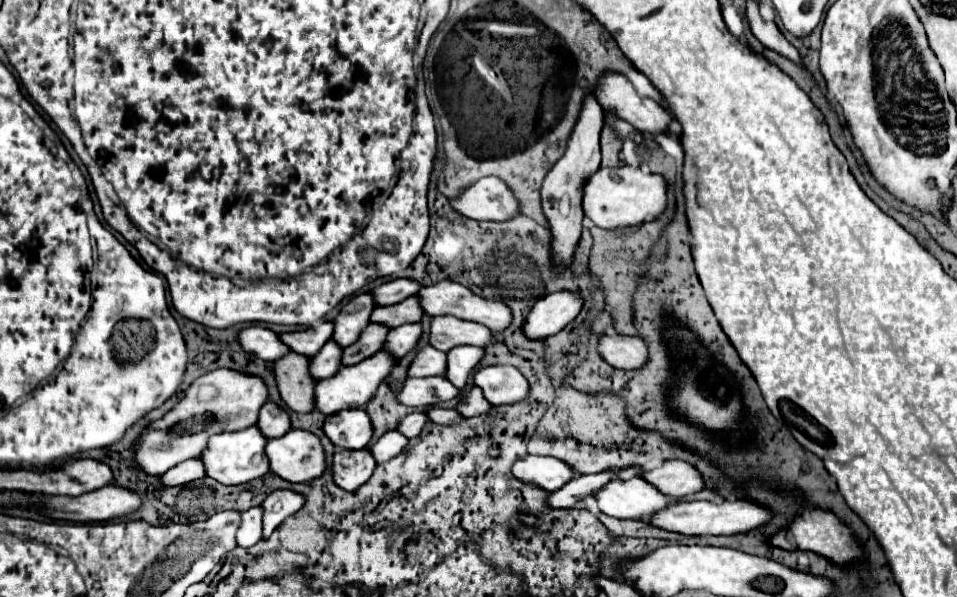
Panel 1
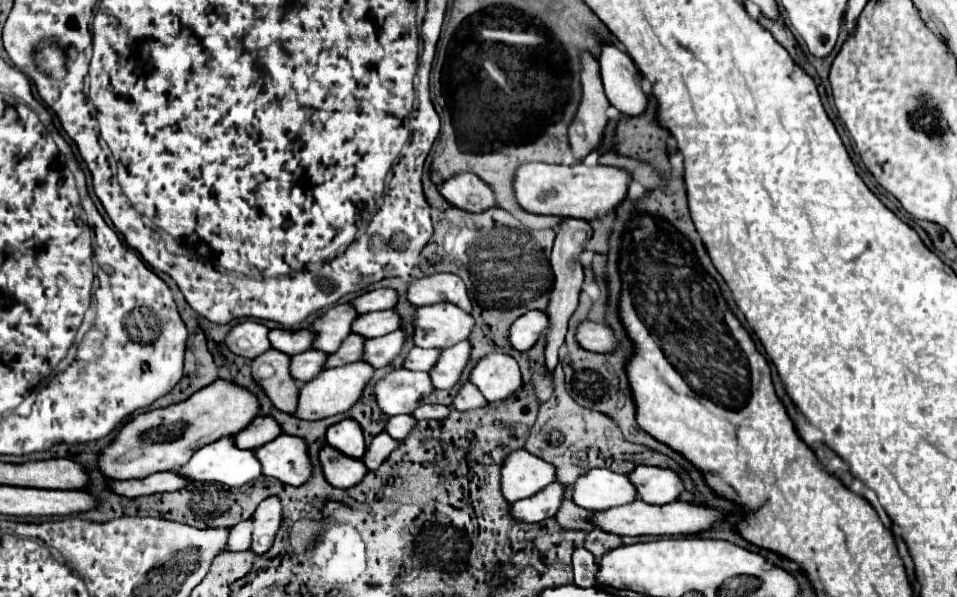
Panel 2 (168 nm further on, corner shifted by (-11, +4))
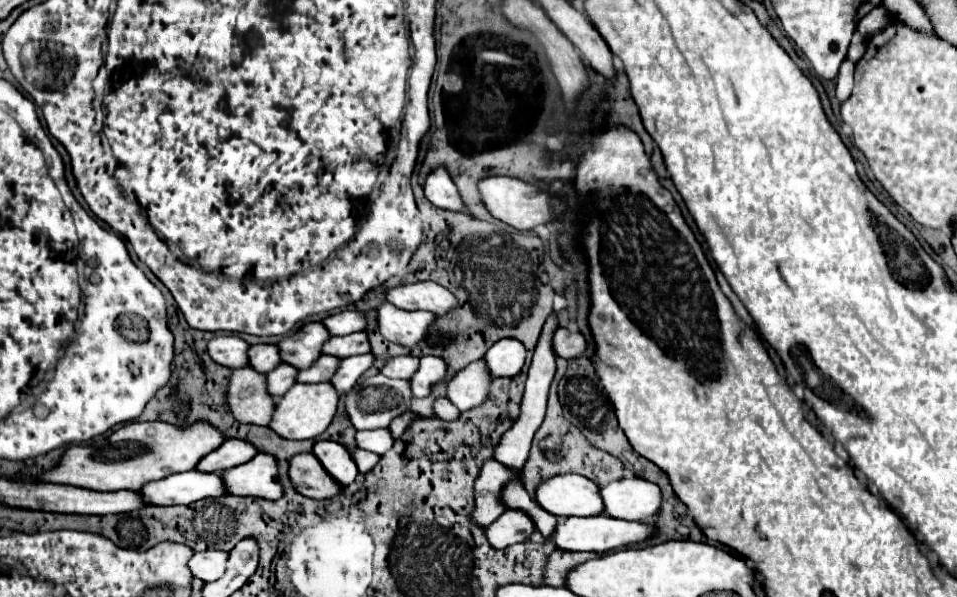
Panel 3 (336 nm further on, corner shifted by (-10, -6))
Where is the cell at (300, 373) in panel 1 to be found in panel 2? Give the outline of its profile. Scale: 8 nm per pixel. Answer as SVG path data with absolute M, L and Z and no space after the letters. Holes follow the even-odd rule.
M268 349L252 361L252 379L262 387L262 391L268 395L270 403L278 411L294 413L298 385L290 377L288 367L290 367L288 355L276 351L276 349ZM266 367L270 367L272 371L268 373Z

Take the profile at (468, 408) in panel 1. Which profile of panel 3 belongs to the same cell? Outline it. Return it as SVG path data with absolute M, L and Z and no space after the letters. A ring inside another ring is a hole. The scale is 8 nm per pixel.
M447 397L437 399L435 405L433 405L433 409L435 409L435 415L437 415L439 419L443 419L443 421L457 421L459 415L461 415L459 409L457 409Z

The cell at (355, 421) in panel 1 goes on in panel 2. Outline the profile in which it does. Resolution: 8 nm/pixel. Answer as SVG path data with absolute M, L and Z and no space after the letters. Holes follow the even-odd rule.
M344 419L332 425L326 431L326 443L352 459L360 459L366 451L362 429L354 419Z

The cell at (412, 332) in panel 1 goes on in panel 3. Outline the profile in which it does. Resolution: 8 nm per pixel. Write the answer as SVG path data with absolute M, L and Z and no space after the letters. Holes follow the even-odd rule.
M365 353L359 357L347 357L341 361L339 371L335 373L335 379L331 379L335 383L335 387L339 387L339 393L347 393L361 375L367 373L367 369L375 363L375 355L373 353Z

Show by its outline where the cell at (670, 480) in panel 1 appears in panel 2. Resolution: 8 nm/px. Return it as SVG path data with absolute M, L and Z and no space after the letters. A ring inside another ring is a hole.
M638 467L628 475L628 479L632 479L632 485L636 485L638 499L648 505L664 505L678 499L680 477L670 469Z

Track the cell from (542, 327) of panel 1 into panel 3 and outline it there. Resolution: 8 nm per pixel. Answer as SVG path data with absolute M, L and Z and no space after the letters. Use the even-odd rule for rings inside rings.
M505 337L487 351L485 361L495 377L515 377L525 363L525 345L515 337Z

